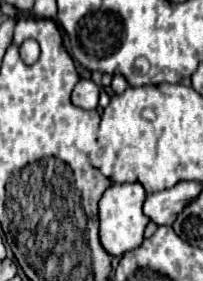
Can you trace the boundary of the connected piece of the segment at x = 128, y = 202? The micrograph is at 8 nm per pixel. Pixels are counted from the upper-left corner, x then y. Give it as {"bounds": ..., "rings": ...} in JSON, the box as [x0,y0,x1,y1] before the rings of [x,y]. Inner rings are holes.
{"bounds":[100,183,148,257],"rings":[[[130,183],[130,185],[110,185],[102,199],[100,199],[100,243],[106,249],[108,255],[112,257],[122,257],[126,251],[136,249],[142,243],[144,229],[148,225],[148,217],[142,213],[142,203],[146,199],[144,187],[140,183]]]}

